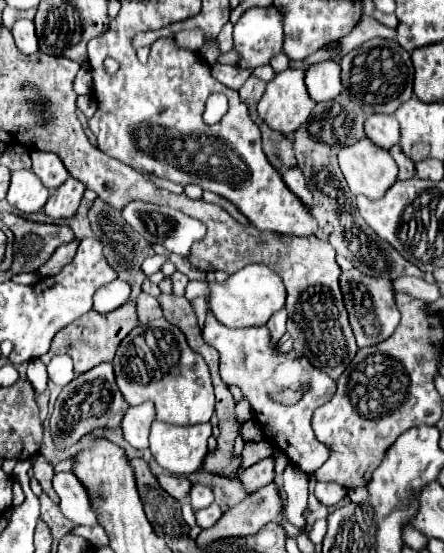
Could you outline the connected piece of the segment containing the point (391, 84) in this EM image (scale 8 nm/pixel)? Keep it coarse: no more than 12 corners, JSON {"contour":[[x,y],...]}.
{"contour":[[373,39],[341,59],[349,99],[395,113],[413,95],[411,53]]}

